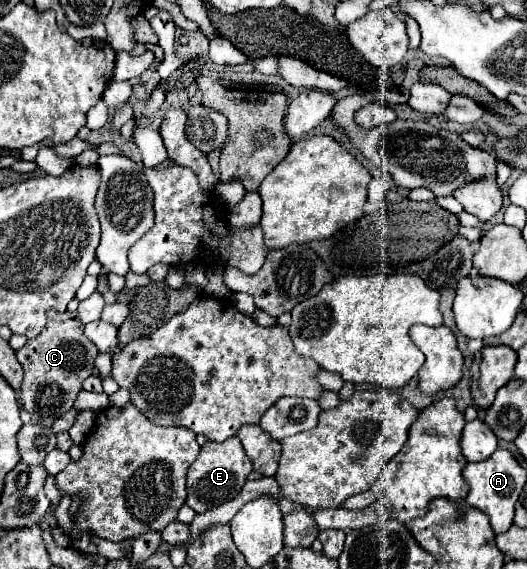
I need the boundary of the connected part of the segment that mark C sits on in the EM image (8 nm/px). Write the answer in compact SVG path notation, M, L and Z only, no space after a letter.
M46 312L48 322L40 336L28 340L18 352L18 362L24 368L24 380L20 386L18 402L22 406L22 414L26 422L44 424L44 428L52 428L54 422L64 416L78 392L82 390L82 382L92 376L94 360L98 356L96 346L84 336L84 324L80 322L76 312Z

